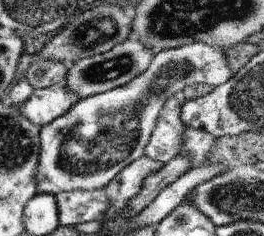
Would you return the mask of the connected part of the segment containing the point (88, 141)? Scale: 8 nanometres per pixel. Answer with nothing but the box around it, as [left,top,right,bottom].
[36,43,233,194]

